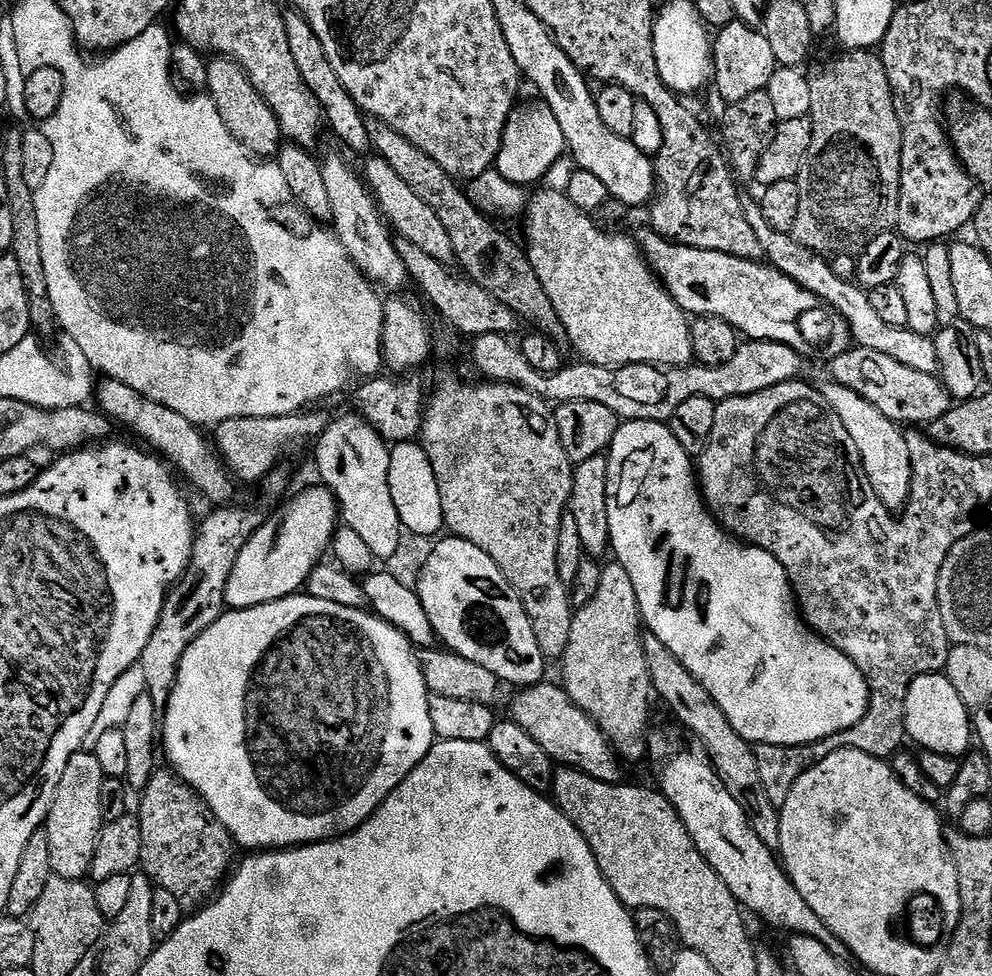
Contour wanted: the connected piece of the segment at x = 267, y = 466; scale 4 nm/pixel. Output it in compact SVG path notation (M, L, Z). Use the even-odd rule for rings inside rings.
M305 410L296 412L293 416L279 416L278 418L230 418L224 420L221 424L215 425L214 447L224 463L228 466L228 471L232 473L237 481L256 480L263 481L264 477L269 476L275 468L281 467L285 463L284 455L292 452L295 448L304 448L315 445L320 439L320 435L325 430L326 419L320 412L312 412L316 410Z

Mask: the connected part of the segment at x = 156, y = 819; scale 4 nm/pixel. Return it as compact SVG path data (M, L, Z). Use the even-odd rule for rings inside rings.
M157 770L152 775L152 781L142 790L144 796L140 800L140 825L142 826L142 858L140 868L143 875L152 881L153 885L170 890L174 898L184 907L185 913L195 914L209 903L219 893L234 868L232 848L234 841L231 834L218 822L218 814L210 810L210 806L200 797L190 785L185 784L175 771Z

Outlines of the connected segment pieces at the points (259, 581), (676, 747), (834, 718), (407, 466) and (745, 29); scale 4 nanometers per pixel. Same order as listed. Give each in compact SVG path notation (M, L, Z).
M288 502L283 505L283 508L284 513L277 520L265 519L261 523L260 529L242 548L242 554L238 554L238 562L234 562L234 570L230 570L230 582L226 584L224 603L229 609L253 608L297 595L307 585L312 571L325 559L324 551L325 554L329 551L330 544L325 540L323 530L311 519L306 518L306 513L300 507Z
M653 731L648 737L648 756L656 763L656 772L660 775L659 791L676 807L676 813L682 818L702 858L710 862L718 878L726 882L730 894L734 894L736 901L749 913L752 911L776 928L785 928L788 934L818 938L818 942L825 944L836 956L843 957L846 952L844 943L824 925L806 898L802 898L784 871L779 855L754 834L742 806L734 802L734 794L730 794L722 778L718 778L702 745L691 743L668 740L666 733Z
M629 420L621 423L620 430L606 455L610 466L608 509L610 510L610 532L612 534L611 555L615 563L622 565L626 574L630 574L630 582L634 582L634 590L638 594L640 603L640 615L647 631L655 639L662 641L682 662L682 666L686 666L686 670L690 670L694 678L698 678L698 682L706 686L706 690L710 690L710 698L714 698L714 702L722 706L722 714L730 718L730 726L734 726L734 730L738 730L740 737L753 746L773 744L791 748L799 744L813 744L839 732L845 732L847 728L853 728L868 713L869 682L867 677L846 653L836 649L827 640L823 640L802 619L792 584L788 580L788 572L782 566L782 562L778 562L774 554L756 548L752 544L745 544L744 541L736 539L720 527L720 521L709 512L704 502L693 457L681 446L671 427L667 423L658 421Z
M393 443L390 448L390 496L398 510L401 529L416 536L439 537L445 531L442 494L438 492L438 478L434 478L434 466L426 454L423 443Z
M737 22L719 29L712 41L712 71L714 91L722 94L725 105L742 102L750 94L765 91L778 65L770 42L766 42L760 28Z

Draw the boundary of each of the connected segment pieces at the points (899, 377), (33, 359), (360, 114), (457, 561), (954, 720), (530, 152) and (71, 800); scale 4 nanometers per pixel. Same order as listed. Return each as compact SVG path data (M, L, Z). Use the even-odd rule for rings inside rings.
M853 346L830 361L830 368L832 368L831 379L835 383L862 394L866 402L878 406L878 410L882 410L886 418L901 426L907 424L931 426L954 406L952 395L948 393L948 388L939 375L931 376L924 374L922 370L904 366L902 362L889 358L887 354L881 354L879 350L866 350Z
M29 334L3 357L4 364L4 389L2 395L6 398L14 398L14 402L26 402L30 406L38 406L53 412L54 410L66 410L67 408L83 408L93 399L94 369L82 354L82 346L78 342L68 340L65 343L64 357L55 360L44 349L41 337Z
M295 10L285 11L284 21L286 22L286 34L290 38L290 50L294 54L294 62L298 62L298 70L306 86L318 98L327 127L329 129L332 127L333 134L350 151L367 157L374 147L366 113L360 109L358 102L354 102L354 98L350 98L350 90L342 86L342 78L338 78L334 66L330 66L330 58L326 58L326 50L322 50L322 42L318 42L318 34L314 34L314 26L310 26L310 22L306 22L303 14Z
M451 534L445 535L440 542L441 544L429 554L428 561L423 562L421 578L415 588L416 593L420 595L420 601L426 610L426 614L434 626L439 643L445 649L462 654L462 658L470 658L470 662L478 662L478 666L486 666L486 670L490 670L490 674L494 674L499 680L503 680L509 686L515 686L515 684L520 684L516 686L531 686L541 683L545 679L544 664L546 665L546 657L542 654L542 650L538 646L538 638L534 638L534 626L530 626L530 618L526 614L524 603L520 601L520 593L516 592L511 582L504 577L502 570L494 562L494 558L490 558L490 554L486 554L481 548L474 546L474 542L466 542L461 536Z
M932 672L916 677L906 695L907 739L921 744L919 747L925 752L963 757L973 747L972 720L968 716L971 715L966 702L958 698L958 690L954 690L947 675Z
M520 102L512 109L500 153L496 156L495 171L502 178L506 178L512 186L538 183L559 162L560 155L565 155L566 152L562 126L558 126L554 110L550 110L546 103L535 103Z
M95 751L75 752L70 762L66 762L66 774L62 774L62 782L58 782L58 790L46 821L50 838L50 866L55 875L84 880L91 873L100 831L106 823L102 818L101 805L105 779Z

